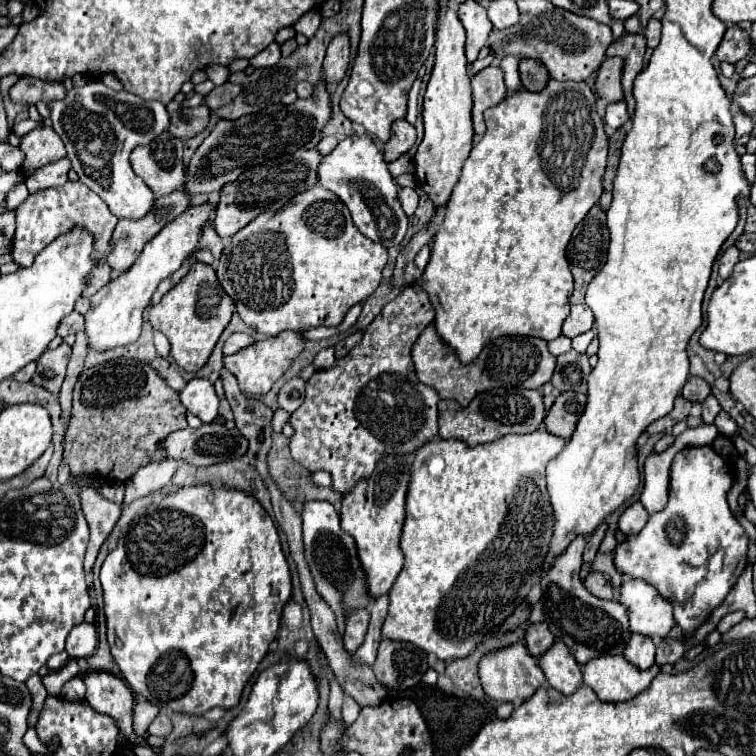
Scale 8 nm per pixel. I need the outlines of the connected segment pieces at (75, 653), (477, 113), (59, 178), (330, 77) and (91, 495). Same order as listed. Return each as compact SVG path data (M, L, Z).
M89 623L75 625L67 635L65 651L71 659L87 659L97 647L97 633L95 627Z
M497 65L485 67L483 71L479 71L471 79L471 87L473 87L473 125L475 125L473 144L475 144L480 141L483 133L485 133L483 111L501 103L507 95L501 67L497 67Z
M67 157L59 159L55 163L49 163L47 167L41 167L39 171L35 171L33 175L29 175L25 179L29 193L35 193L41 187L57 187L57 185L67 183L69 169L71 169L71 161Z
M335 35L335 39L327 47L327 55L323 61L325 81L329 85L333 85L345 77L347 65L349 65L349 53L351 53L349 37L347 35Z
M95 489L81 491L81 505L83 505L83 515L91 529L91 541L85 555L85 573L91 573L99 547L109 537L109 533L113 531L115 523L121 517L121 505L103 499Z

